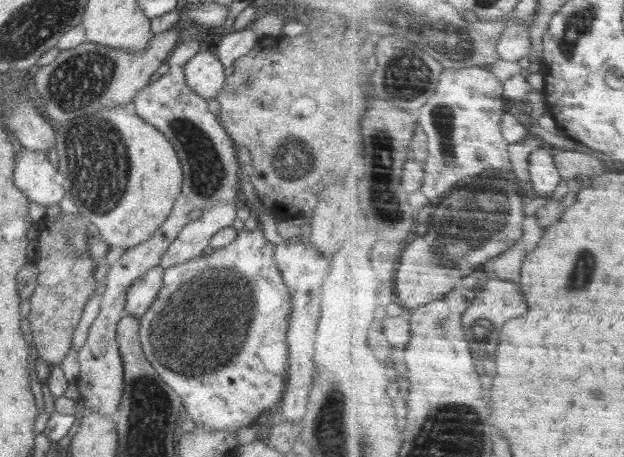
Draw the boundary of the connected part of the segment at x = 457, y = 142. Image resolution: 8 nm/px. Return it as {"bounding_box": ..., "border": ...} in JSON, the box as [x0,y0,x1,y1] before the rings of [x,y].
{"bounding_box":[420,67,513,202],"border":[[[468,67],[465,69],[446,69],[437,93],[423,106],[420,113],[420,124],[425,128],[429,138],[430,156],[426,162],[426,184],[424,192],[428,199],[442,202],[438,198],[454,192],[454,188],[470,178],[477,178],[478,174],[486,172],[512,173],[512,154],[510,143],[506,140],[502,130],[503,117],[508,113],[513,100],[506,96],[505,83],[490,71],[488,67]]]}

